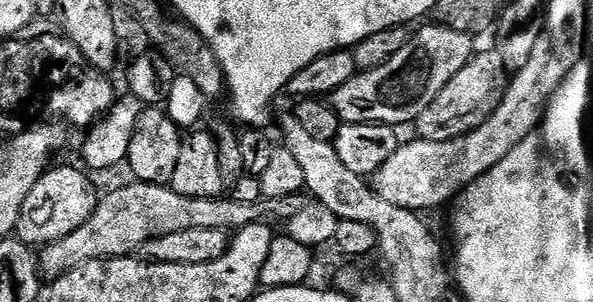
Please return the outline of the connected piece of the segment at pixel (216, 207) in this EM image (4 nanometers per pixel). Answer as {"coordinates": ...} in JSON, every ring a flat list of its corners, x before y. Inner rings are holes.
{"coordinates":[[130,182,124,188,111,192,95,205,95,212,73,234,38,249,39,275,44,281,54,282,69,270,79,268,94,260,115,260,119,256,131,256,151,241,165,234,194,228,222,228,238,230,246,224,256,223,254,204,239,204,233,198,198,200,185,198,162,184]]}

